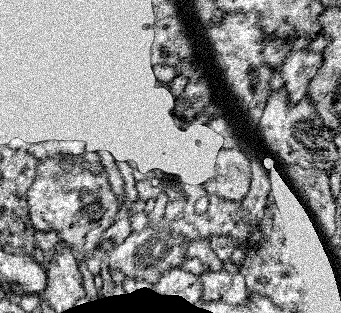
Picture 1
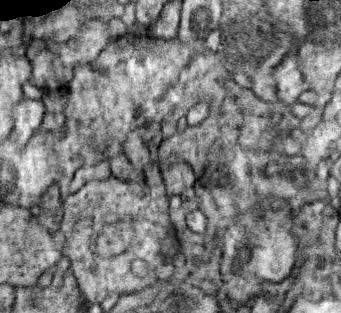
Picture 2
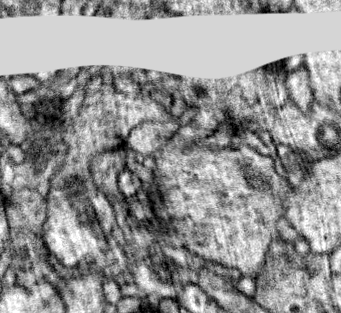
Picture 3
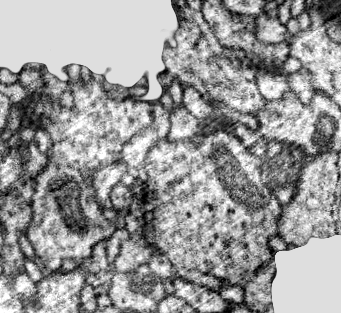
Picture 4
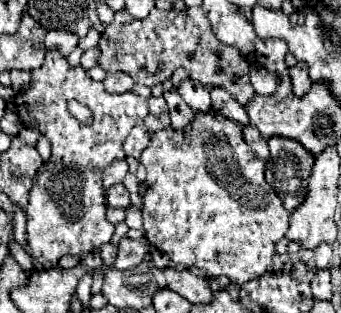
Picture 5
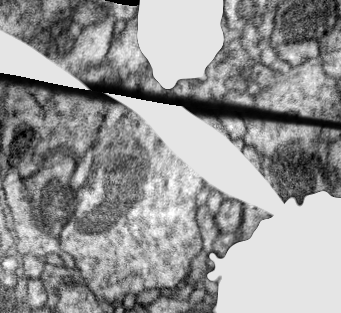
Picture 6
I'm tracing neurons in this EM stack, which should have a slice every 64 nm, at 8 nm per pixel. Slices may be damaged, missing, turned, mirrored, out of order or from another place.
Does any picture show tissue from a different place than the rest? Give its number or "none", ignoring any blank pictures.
none

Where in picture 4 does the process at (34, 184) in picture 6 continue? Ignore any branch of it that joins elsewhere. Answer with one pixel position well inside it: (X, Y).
(282, 168)

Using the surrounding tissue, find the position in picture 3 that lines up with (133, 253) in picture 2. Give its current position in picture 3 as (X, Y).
(205, 218)

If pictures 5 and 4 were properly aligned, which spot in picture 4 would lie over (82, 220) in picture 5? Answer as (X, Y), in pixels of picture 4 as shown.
(82, 221)

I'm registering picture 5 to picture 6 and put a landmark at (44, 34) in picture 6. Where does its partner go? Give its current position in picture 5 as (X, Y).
(318, 8)

